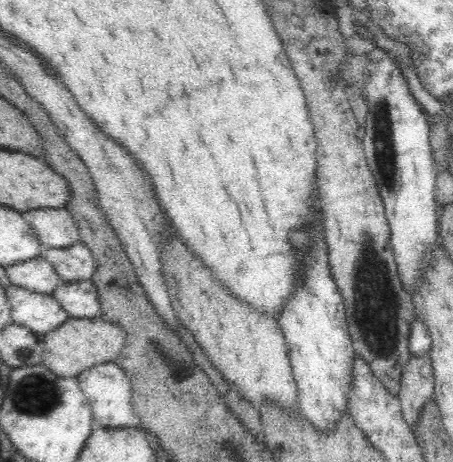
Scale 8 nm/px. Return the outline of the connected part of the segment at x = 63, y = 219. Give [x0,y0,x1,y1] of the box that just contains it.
[22,208,80,249]

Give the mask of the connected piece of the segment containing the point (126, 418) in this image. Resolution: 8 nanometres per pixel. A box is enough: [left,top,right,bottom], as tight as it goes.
[77,361,140,428]

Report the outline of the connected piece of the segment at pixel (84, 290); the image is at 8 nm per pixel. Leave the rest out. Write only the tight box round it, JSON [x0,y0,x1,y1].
[51,279,100,319]

